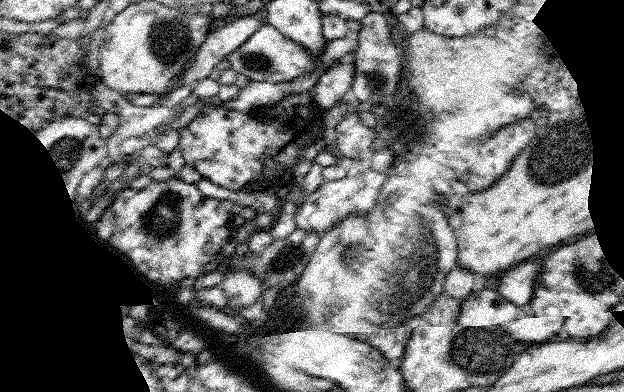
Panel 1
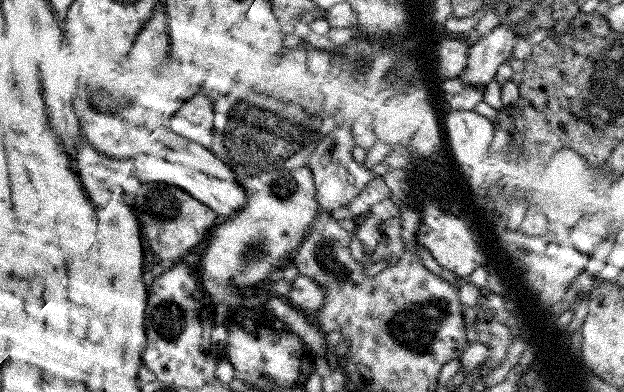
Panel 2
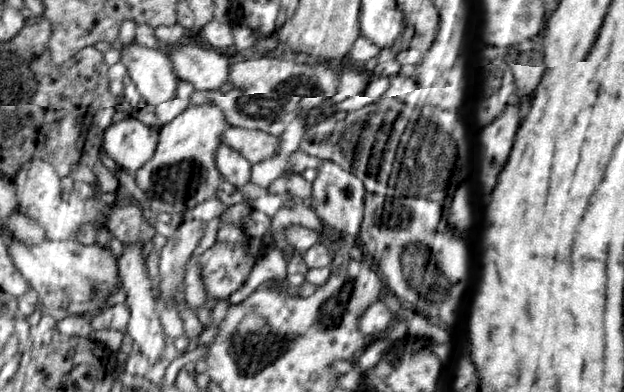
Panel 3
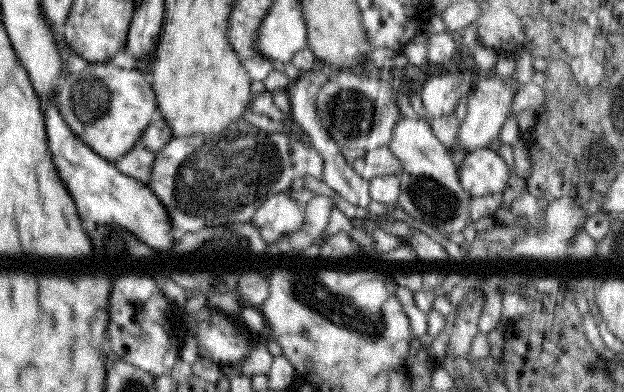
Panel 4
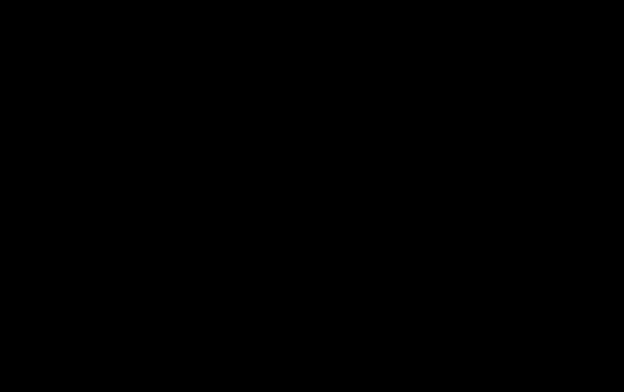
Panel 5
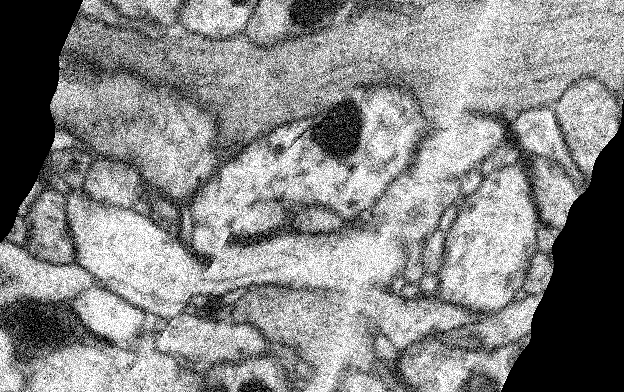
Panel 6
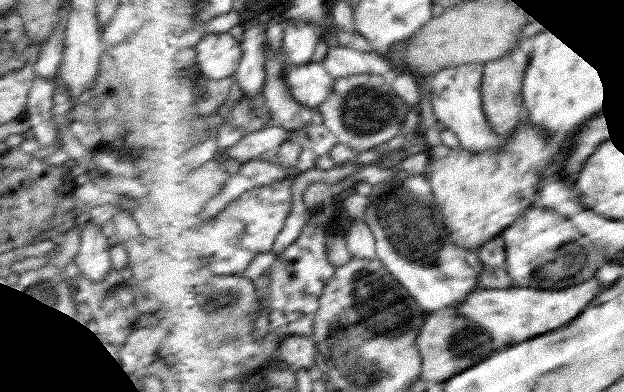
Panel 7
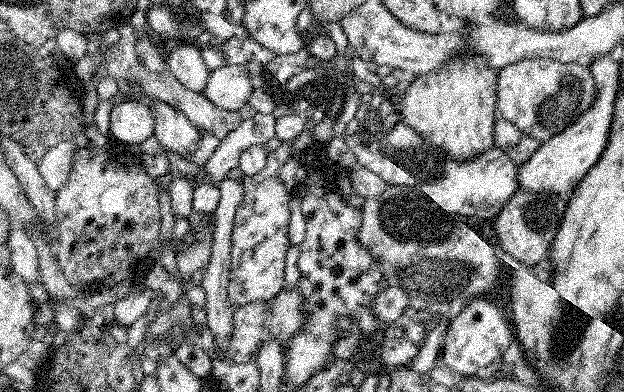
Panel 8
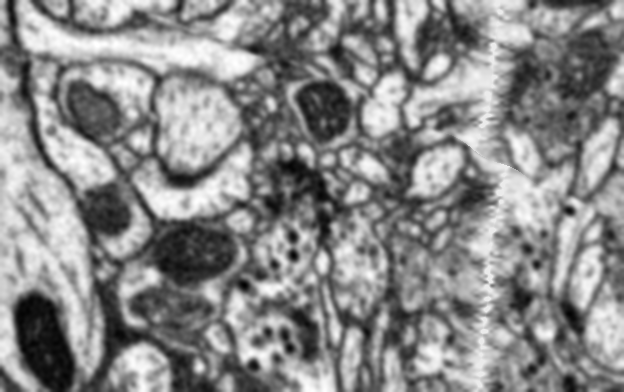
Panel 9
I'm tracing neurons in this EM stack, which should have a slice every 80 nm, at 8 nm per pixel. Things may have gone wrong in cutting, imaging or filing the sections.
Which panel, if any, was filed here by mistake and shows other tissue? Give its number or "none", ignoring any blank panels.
6

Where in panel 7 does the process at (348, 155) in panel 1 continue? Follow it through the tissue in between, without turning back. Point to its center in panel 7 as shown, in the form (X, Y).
(287, 114)

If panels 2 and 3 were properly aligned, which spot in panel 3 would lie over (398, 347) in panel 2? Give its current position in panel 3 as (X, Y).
(261, 371)

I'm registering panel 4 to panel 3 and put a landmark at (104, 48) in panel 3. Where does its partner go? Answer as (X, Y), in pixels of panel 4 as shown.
(548, 66)

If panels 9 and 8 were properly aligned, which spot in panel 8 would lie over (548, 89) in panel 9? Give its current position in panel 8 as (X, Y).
(44, 94)

